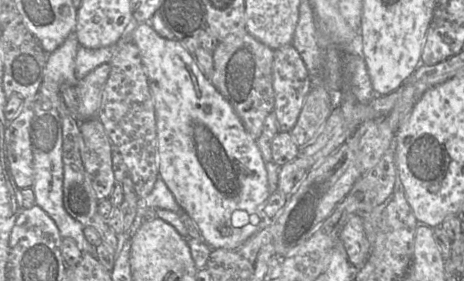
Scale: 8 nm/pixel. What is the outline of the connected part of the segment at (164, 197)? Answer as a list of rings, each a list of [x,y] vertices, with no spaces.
[[[158,177],[151,193],[145,198],[137,200],[137,214],[129,231],[130,242],[133,235],[144,222],[143,217],[146,210],[150,208],[166,209],[178,213],[179,215],[184,211],[176,202],[174,195],[171,193],[164,180]]]

